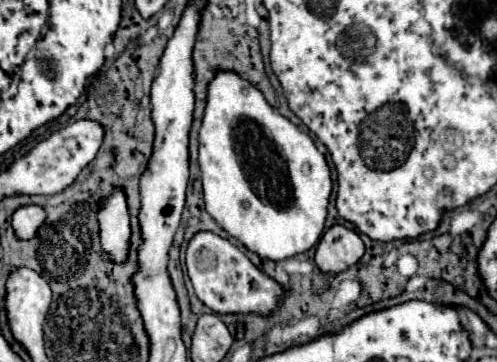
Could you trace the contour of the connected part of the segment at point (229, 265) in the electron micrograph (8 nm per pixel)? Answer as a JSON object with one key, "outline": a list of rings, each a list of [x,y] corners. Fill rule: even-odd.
{"outline":[[[198,231],[186,249],[186,267],[196,297],[216,313],[260,313],[278,309],[282,287],[252,265],[252,261],[228,239],[212,231]]]}

